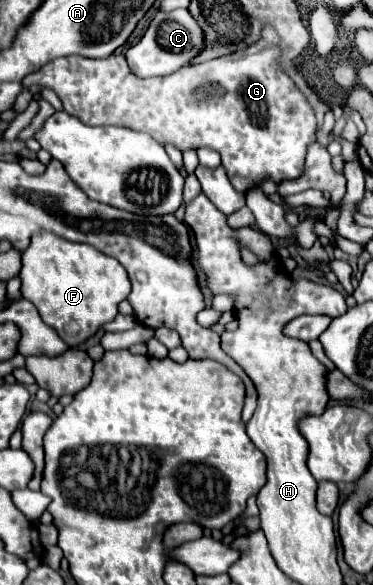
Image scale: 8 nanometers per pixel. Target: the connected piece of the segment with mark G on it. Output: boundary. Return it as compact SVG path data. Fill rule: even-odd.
M264 26L262 30L262 36L258 42L250 44L248 48L242 48L242 50L236 50L228 56L222 56L222 58L216 58L216 60L210 60L210 62L200 62L200 64L190 64L190 66L184 66L180 68L178 72L170 74L165 77L155 78L139 78L136 74L130 72L128 64L126 64L126 58L120 54L112 54L108 58L100 58L100 60L92 60L92 58L82 58L82 56L68 56L68 58L56 58L52 62L48 62L46 66L42 66L38 72L26 76L22 80L22 86L32 86L32 84L40 84L40 86L46 88L52 88L56 94L70 94L74 92L74 98L60 98L62 104L64 104L64 110L76 118L80 118L84 124L88 126L124 126L124 128L132 128L132 130L140 130L140 132L146 132L150 134L156 142L160 144L174 144L178 150L188 150L188 148L202 148L202 146L208 146L212 150L216 150L220 156L222 156L222 164L230 176L230 182L236 186L236 190L242 190L242 192L248 192L250 188L258 186L266 176L270 176L274 182L278 180L284 180L284 178L300 178L302 172L304 172L304 162L306 162L306 150L308 146L316 140L316 118L314 118L314 110L312 106L308 104L306 96L298 90L298 86L294 84L294 80L280 68L280 36L276 34L276 30L272 26Z

